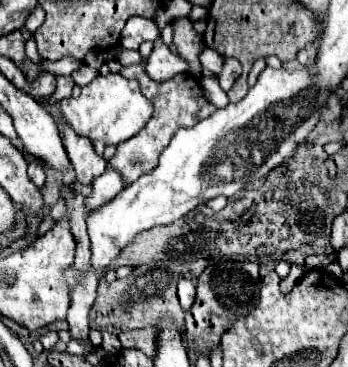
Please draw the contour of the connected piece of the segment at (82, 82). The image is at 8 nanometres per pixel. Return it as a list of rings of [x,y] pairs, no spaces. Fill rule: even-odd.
[[[80,66],[78,70],[74,70],[72,72],[72,78],[74,78],[74,82],[76,82],[76,86],[86,86],[88,82],[92,82],[94,80],[94,76],[96,76],[98,72],[96,70],[92,70],[90,66]]]

